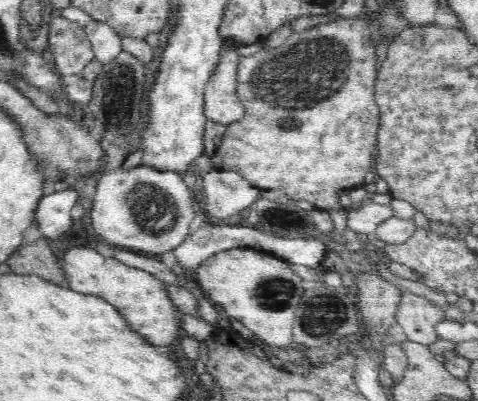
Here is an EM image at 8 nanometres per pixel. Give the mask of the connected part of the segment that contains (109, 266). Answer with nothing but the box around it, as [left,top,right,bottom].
[60,246,178,348]

